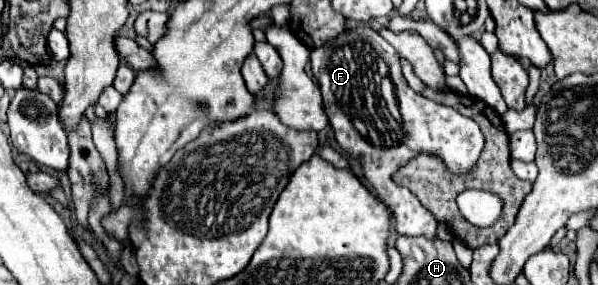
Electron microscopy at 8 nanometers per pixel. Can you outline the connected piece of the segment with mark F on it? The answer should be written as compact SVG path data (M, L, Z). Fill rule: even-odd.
M357 26L355 30L345 30L335 40L329 40L321 48L315 48L311 52L311 66L313 76L319 82L323 106L329 116L329 124L335 132L337 144L351 158L357 158L361 162L367 182L373 186L377 196L383 198L385 204L393 210L397 232L405 236L435 236L433 214L421 206L421 202L411 190L399 188L391 180L391 176L393 172L397 172L397 168L407 164L419 152L437 154L455 174L469 172L475 166L483 148L483 134L477 122L459 114L455 108L437 104L413 92L401 74L397 50L371 26ZM375 58L383 58L387 62L389 78L395 84L395 98L401 110L401 130L397 134L387 128L387 122L379 108L373 72L369 70L369 62L371 66L375 66Z

